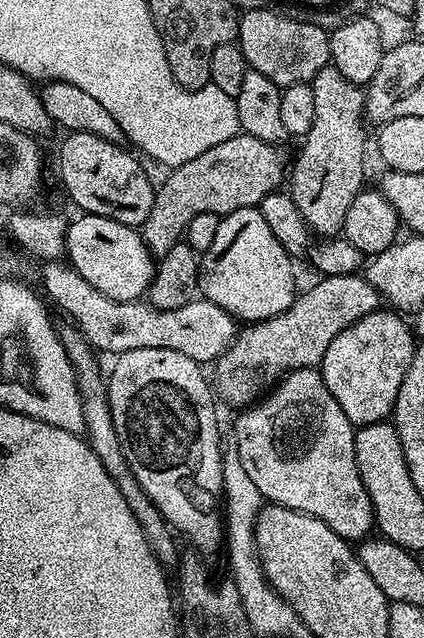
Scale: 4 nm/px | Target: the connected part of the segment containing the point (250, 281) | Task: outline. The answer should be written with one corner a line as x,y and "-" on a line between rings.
259,208
221,216
214,243
199,258
203,300
214,303
244,323
265,321
291,307
298,296
293,258
278,243

